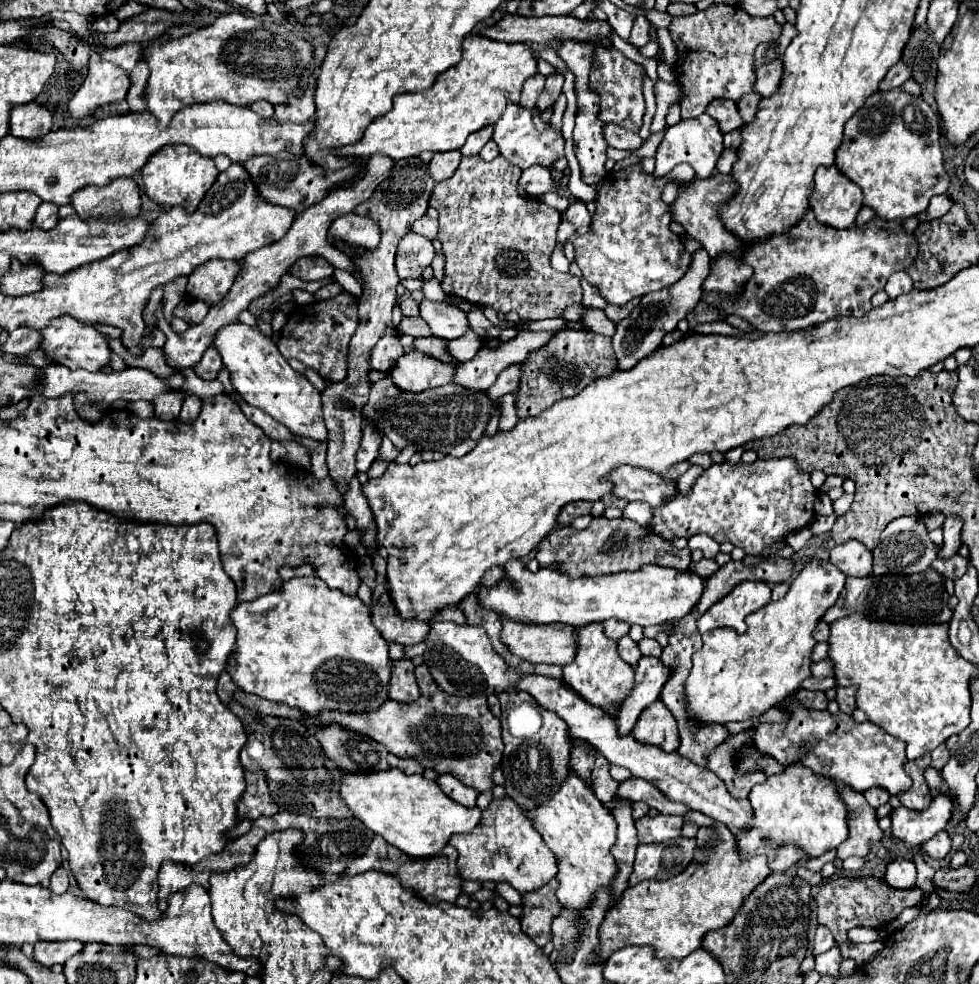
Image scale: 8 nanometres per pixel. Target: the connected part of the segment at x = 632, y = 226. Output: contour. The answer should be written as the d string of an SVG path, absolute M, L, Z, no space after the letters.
M681 163L677 165L667 177L655 179L653 175L645 173L641 165L631 165L623 167L617 171L611 171L603 177L603 183L597 185L597 199L595 199L595 215L591 219L591 225L587 233L579 235L573 245L575 245L575 263L583 271L583 277L589 285L593 285L601 297L607 299L611 305L625 305L633 297L643 297L651 291L659 291L663 287L671 287L677 283L683 273L687 273L691 265L691 255L685 251L681 237L671 233L669 223L669 205L661 201L663 187L669 183L669 179L679 179L679 181L689 181L695 177L695 171L691 165Z

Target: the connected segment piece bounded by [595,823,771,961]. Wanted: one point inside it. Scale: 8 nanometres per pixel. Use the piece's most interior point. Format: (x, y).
(672, 916)

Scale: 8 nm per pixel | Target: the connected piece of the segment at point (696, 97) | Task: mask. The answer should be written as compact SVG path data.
M715 3L705 11L689 17L673 17L669 33L677 47L677 81L683 89L681 117L697 117L713 99L733 99L751 93L755 85L753 51L759 43L775 41L781 35L781 25L769 17L751 17L735 5Z

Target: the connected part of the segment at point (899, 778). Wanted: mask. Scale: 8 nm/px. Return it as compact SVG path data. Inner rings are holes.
M799 701L785 703L781 709L789 715L787 721L755 723L751 731L757 751L771 755L783 767L789 767L791 763L799 761L813 773L843 779L855 791L883 787L891 795L897 795L899 791L907 791L911 787L911 779L903 771L903 763L907 761L905 743L885 733L881 727L869 721L857 723L853 717L845 713L831 715L829 711L807 709ZM877 735L881 735L883 739L877 741Z

